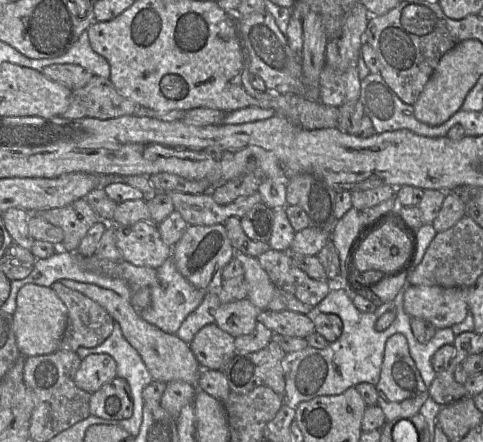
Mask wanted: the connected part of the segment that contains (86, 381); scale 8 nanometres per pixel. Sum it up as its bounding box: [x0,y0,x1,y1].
[75,354,117,394]

